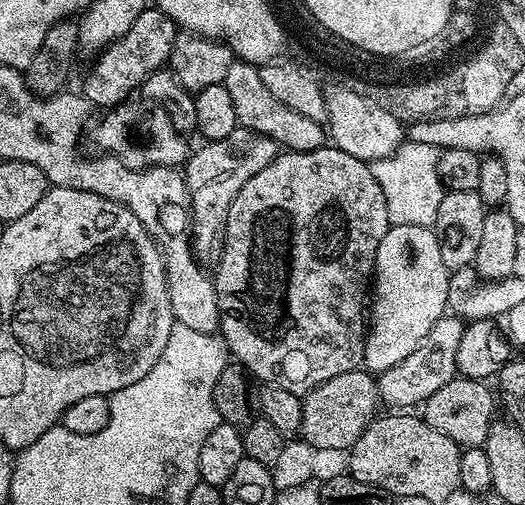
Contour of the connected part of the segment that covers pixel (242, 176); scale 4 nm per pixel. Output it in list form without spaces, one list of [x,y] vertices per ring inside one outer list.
[[[239,127],[230,131],[230,135],[226,135],[226,139],[204,141],[201,146],[197,153],[195,150],[189,156],[182,169],[184,183],[188,188],[188,203],[192,210],[190,240],[192,252],[195,253],[197,261],[215,263],[220,260],[220,252],[224,246],[224,232],[226,231],[226,219],[230,211],[230,203],[236,198],[238,191],[242,191],[242,187],[246,187],[246,183],[250,179],[254,179],[254,175],[258,175],[258,171],[262,171],[262,167],[266,167],[275,159],[278,147],[274,143],[274,139],[270,139],[266,135],[258,135],[258,131]]]

